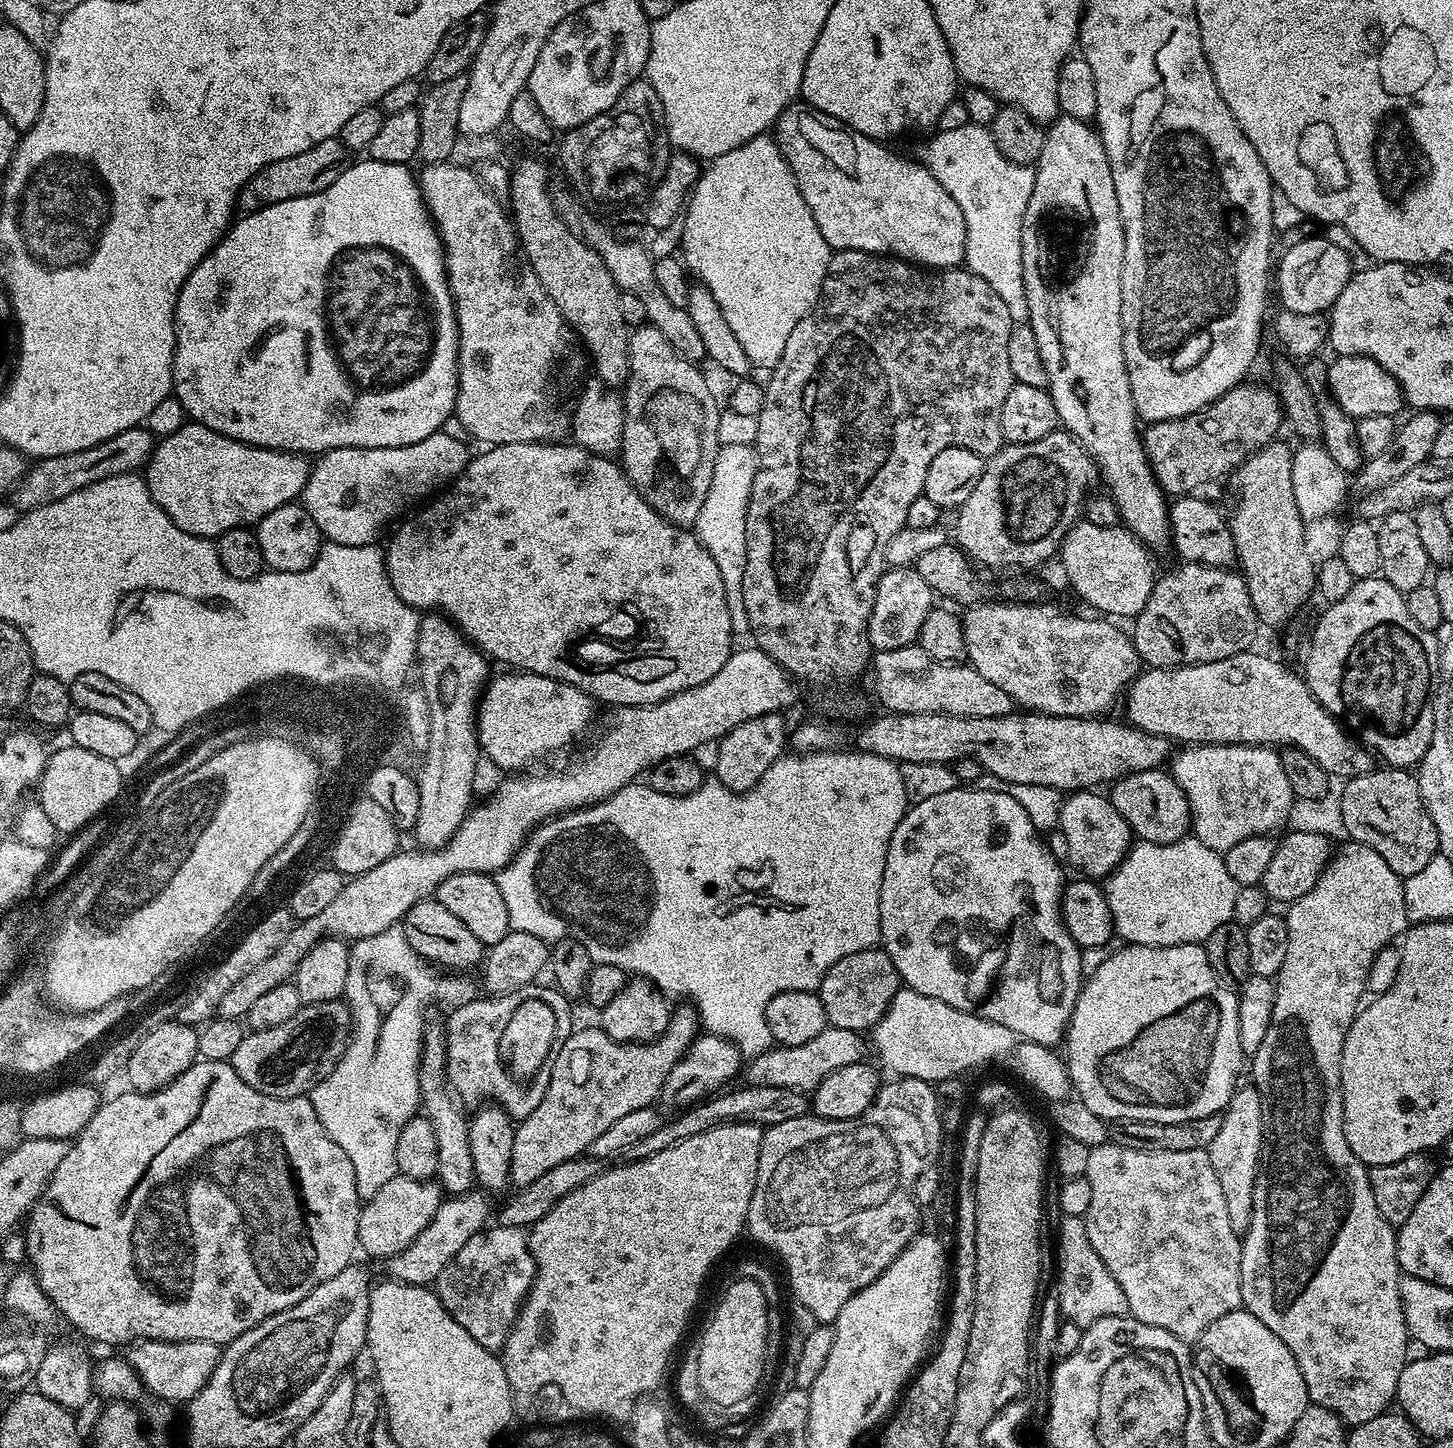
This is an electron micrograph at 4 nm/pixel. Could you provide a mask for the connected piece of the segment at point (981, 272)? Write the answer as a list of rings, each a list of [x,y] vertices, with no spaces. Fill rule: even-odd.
[[[969,123],[954,130],[937,131],[936,137],[928,144],[922,157],[923,163],[934,174],[942,188],[962,206],[962,216],[966,218],[966,254],[964,264],[968,271],[978,274],[978,278],[986,278],[994,290],[998,290],[998,298],[1006,302],[1013,321],[1024,322],[1028,319],[1028,303],[1022,278],[1022,218],[1026,218],[1026,206],[1030,202],[1030,194],[1034,190],[1035,167],[1010,162],[1002,150],[994,142],[991,131],[985,125]]]

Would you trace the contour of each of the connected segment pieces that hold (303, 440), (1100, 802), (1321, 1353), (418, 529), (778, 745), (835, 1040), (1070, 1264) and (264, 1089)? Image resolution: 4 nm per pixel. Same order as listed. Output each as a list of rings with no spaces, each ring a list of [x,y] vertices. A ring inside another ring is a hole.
[[[360,158],[360,159],[364,159],[364,160],[360,160],[360,161],[358,161],[358,162],[357,162],[357,164],[356,164],[356,161],[355,161],[355,162],[352,162],[352,163],[349,163],[349,165],[348,165],[348,169],[346,169],[346,171],[344,171],[344,172],[343,172],[343,173],[342,173],[342,175],[341,175],[341,176],[340,176],[340,177],[339,177],[339,178],[338,178],[338,182],[330,182],[330,186],[326,186],[326,190],[322,190],[322,191],[321,191],[321,192],[319,192],[319,193],[318,193],[318,194],[310,194],[310,195],[309,195],[309,196],[307,196],[307,197],[306,197],[306,198],[290,198],[290,202],[278,202],[278,203],[277,203],[277,204],[275,204],[275,205],[274,205],[274,206],[266,206],[266,207],[265,207],[265,208],[263,208],[263,209],[262,209],[262,210],[258,210],[258,211],[257,211],[257,212],[250,212],[250,213],[247,213],[247,214],[244,214],[244,215],[241,215],[241,216],[240,216],[240,217],[239,217],[239,219],[237,219],[237,220],[236,220],[236,221],[235,221],[235,223],[233,223],[233,224],[232,224],[232,225],[231,225],[231,227],[229,227],[229,229],[228,229],[228,231],[227,231],[227,232],[225,232],[225,234],[224,234],[224,236],[223,236],[223,237],[222,237],[222,239],[220,239],[220,240],[219,240],[219,241],[218,241],[218,242],[217,242],[217,243],[216,243],[216,247],[215,247],[215,248],[213,248],[213,249],[212,249],[212,251],[211,251],[211,252],[208,252],[208,253],[207,253],[207,254],[206,254],[206,258],[202,258],[202,262],[198,262],[198,266],[197,266],[197,267],[196,267],[196,268],[195,268],[195,270],[193,270],[193,271],[192,271],[192,273],[191,273],[191,274],[190,274],[190,278],[186,278],[186,282],[185,282],[185,283],[184,283],[184,285],[183,285],[183,286],[182,286],[182,290],[181,290],[181,291],[180,291],[180,293],[179,293],[179,294],[178,294],[178,302],[177,302],[177,303],[176,303],[176,353],[175,353],[175,354],[174,354],[174,358],[173,358],[173,359],[172,359],[172,392],[173,392],[173,393],[174,393],[174,394],[175,394],[175,395],[176,395],[176,396],[177,396],[177,397],[178,397],[178,398],[179,398],[179,399],[180,399],[180,401],[181,401],[181,402],[182,402],[182,406],[183,406],[183,407],[184,407],[184,410],[185,410],[185,413],[187,413],[187,415],[188,415],[188,416],[189,416],[189,417],[191,417],[191,419],[192,419],[192,420],[193,420],[193,421],[195,421],[195,423],[197,423],[197,424],[205,424],[205,425],[206,425],[206,427],[208,427],[208,428],[209,428],[209,429],[210,429],[210,430],[214,430],[214,431],[215,431],[215,432],[217,432],[217,433],[218,433],[218,434],[222,434],[222,435],[223,435],[223,436],[229,436],[229,437],[230,437],[230,438],[234,438],[234,439],[235,439],[235,440],[241,440],[241,441],[242,441],[242,442],[246,442],[246,443],[247,443],[247,444],[253,444],[253,445],[254,445],[254,446],[258,446],[258,447],[259,447],[259,448],[277,448],[277,449],[278,449],[278,450],[282,450],[282,451],[283,451],[283,452],[298,452],[298,453],[301,453],[301,454],[313,454],[313,453],[312,453],[312,452],[316,452],[316,453],[315,453],[315,454],[323,454],[323,453],[325,453],[325,452],[329,452],[329,451],[330,451],[330,450],[334,450],[334,449],[335,449],[335,448],[397,448],[397,447],[398,447],[398,446],[414,446],[414,442],[422,442],[422,438],[430,438],[430,434],[434,434],[434,433],[435,433],[435,432],[439,432],[439,431],[441,431],[441,429],[443,429],[443,428],[444,428],[444,427],[445,427],[445,425],[447,425],[447,424],[444,424],[444,423],[446,423],[446,422],[447,422],[447,420],[449,420],[449,421],[451,421],[451,420],[452,420],[452,419],[453,419],[453,416],[454,416],[454,413],[455,413],[455,411],[456,411],[456,391],[457,391],[457,390],[458,390],[458,350],[459,350],[459,349],[460,349],[460,335],[459,335],[459,334],[458,334],[458,322],[457,322],[457,321],[456,321],[456,307],[455,307],[455,306],[454,306],[454,302],[453,302],[453,301],[452,301],[452,291],[451,291],[451,290],[450,290],[450,286],[449,286],[449,285],[448,285],[448,272],[447,272],[447,270],[446,270],[446,269],[445,269],[445,268],[444,268],[444,250],[443,250],[443,247],[442,247],[442,245],[441,245],[441,242],[440,242],[440,234],[439,234],[439,232],[437,232],[437,230],[436,230],[436,226],[435,226],[435,224],[433,224],[433,222],[432,222],[432,218],[431,218],[431,216],[429,216],[429,215],[428,215],[428,207],[427,207],[427,206],[425,206],[425,204],[424,204],[424,196],[423,196],[423,194],[422,194],[422,193],[420,193],[420,186],[419,186],[419,183],[418,183],[418,180],[417,180],[417,177],[416,177],[416,176],[415,176],[415,175],[414,175],[414,172],[411,172],[411,171],[412,171],[412,170],[413,170],[413,169],[412,169],[412,168],[411,168],[411,167],[409,167],[409,165],[406,165],[406,164],[391,164],[391,163],[390,163],[390,162],[378,162],[378,161],[377,161],[377,160],[373,160],[373,159],[371,159],[371,158]]]
[[[1077,790],[1063,797],[1060,805],[1060,822],[1058,830],[1066,836],[1067,849],[1069,851],[1067,863],[1072,863],[1077,868],[1077,873],[1088,878],[1106,878],[1120,863],[1124,861],[1124,855],[1134,843],[1134,833],[1126,818],[1114,810],[1111,799],[1107,795],[1099,796],[1096,790]]]
[[[1348,842],[1345,848],[1337,847],[1326,870],[1318,882],[1314,882],[1314,890],[1310,894],[1302,894],[1292,904],[1287,905],[1288,941],[1286,942],[1286,962],[1282,962],[1282,970],[1274,979],[1276,982],[1276,1001],[1274,1014],[1270,1018],[1270,1030],[1266,1030],[1266,1038],[1262,1038],[1262,1046],[1250,1058],[1252,1064],[1252,1080],[1262,1102],[1262,1122],[1264,1123],[1264,1148],[1260,1151],[1261,1171],[1256,1173],[1254,1186],[1254,1206],[1248,1231],[1243,1233],[1240,1249],[1242,1250],[1242,1305],[1262,1326],[1274,1330],[1282,1342],[1286,1342],[1286,1350],[1294,1354],[1294,1362],[1298,1362],[1298,1370],[1302,1370],[1302,1382],[1306,1382],[1308,1399],[1313,1404],[1330,1410],[1339,1416],[1345,1425],[1355,1426],[1362,1422],[1370,1422],[1370,1418],[1378,1418],[1389,1411],[1396,1399],[1398,1374],[1402,1374],[1405,1364],[1410,1359],[1408,1344],[1410,1337],[1406,1318],[1402,1310],[1400,1297],[1400,1263],[1396,1261],[1397,1229],[1382,1214],[1378,1214],[1378,1206],[1374,1206],[1374,1190],[1370,1190],[1368,1168],[1350,1150],[1350,1142],[1346,1142],[1344,1129],[1344,1099],[1342,1098],[1342,1082],[1340,1067],[1342,1066],[1342,1046],[1346,1042],[1346,1034],[1354,1022],[1357,1012],[1365,999],[1364,987],[1368,984],[1368,975],[1372,972],[1372,963],[1376,955],[1391,942],[1392,939],[1403,937],[1410,921],[1403,901],[1404,880],[1390,866],[1386,866],[1382,854],[1378,850],[1370,850],[1370,846]]]
[[[556,443],[497,444],[484,450],[481,456],[473,455],[460,475],[451,481],[447,489],[449,492],[445,496],[437,495],[428,502],[433,504],[425,503],[425,508],[417,516],[410,517],[393,534],[392,541],[386,544],[384,565],[398,598],[417,610],[443,610],[447,619],[489,661],[512,663],[508,665],[513,669],[573,684],[599,703],[601,700],[604,704],[612,704],[611,706],[657,704],[659,700],[670,698],[682,690],[690,690],[694,686],[702,686],[702,682],[710,682],[710,678],[714,678],[714,674],[718,674],[718,670],[726,666],[726,658],[734,651],[730,610],[726,606],[726,586],[722,586],[722,573],[718,571],[714,558],[710,558],[708,551],[701,546],[695,531],[672,524],[659,516],[640,497],[640,491],[629,482],[623,467],[615,459],[612,461],[607,455],[589,452],[579,444]]]
[[[778,712],[762,714],[758,718],[750,718],[750,722],[742,722],[742,726],[734,726],[734,730],[720,737],[714,779],[722,782],[722,786],[726,786],[726,790],[731,792],[749,792],[763,778],[766,770],[774,766],[777,758],[785,755],[790,732],[787,727],[784,729],[784,718]]]
[[[829,1026],[822,1030],[822,1034],[818,1034],[818,1038],[810,1038],[810,1042],[802,1042],[802,1046],[769,1047],[767,1052],[755,1057],[749,1063],[752,1064],[749,1068],[747,1065],[747,1083],[758,1086],[778,1086],[808,1094],[820,1085],[822,1078],[834,1074],[834,1070],[842,1070],[842,1066],[861,1063],[865,1059],[864,1048],[866,1052],[866,1040],[861,1033]]]
[[[1061,1215],[1059,1219],[1060,1233],[1056,1236],[1056,1268],[1060,1271],[1058,1291],[1061,1317],[1069,1324],[1079,1324],[1081,1328],[1086,1329],[1102,1318],[1129,1315],[1126,1294],[1122,1294],[1122,1286],[1114,1282],[1114,1274],[1106,1270],[1106,1262],[1102,1262],[1102,1258],[1098,1258],[1098,1253],[1094,1251],[1094,1246],[1090,1246],[1090,1234],[1086,1234],[1084,1217]]]
[[[343,999],[305,1004],[290,1022],[245,1034],[238,1050],[234,1050],[231,1066],[246,1086],[254,1086],[262,1094],[294,1098],[311,1093],[312,1087],[326,1079],[342,1058],[352,1041],[353,1023],[351,1007]]]

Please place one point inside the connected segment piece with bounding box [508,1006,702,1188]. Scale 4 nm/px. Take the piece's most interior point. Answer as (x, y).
(596, 1079)

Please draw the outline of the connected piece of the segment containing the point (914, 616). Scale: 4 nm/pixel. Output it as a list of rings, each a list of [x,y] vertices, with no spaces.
[[[892,566],[880,573],[880,581],[874,594],[874,610],[870,614],[868,623],[868,637],[876,652],[889,652],[915,645],[920,638],[922,622],[934,607],[934,593],[930,586],[926,586],[922,574],[916,572],[912,566]]]

